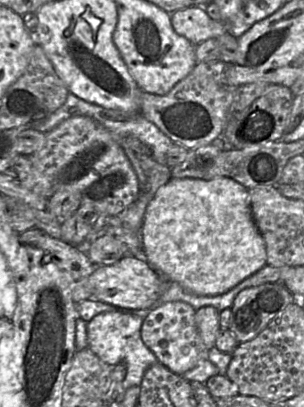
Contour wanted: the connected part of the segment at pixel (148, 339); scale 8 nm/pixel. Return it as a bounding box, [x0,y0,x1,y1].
[143,301,208,375]

